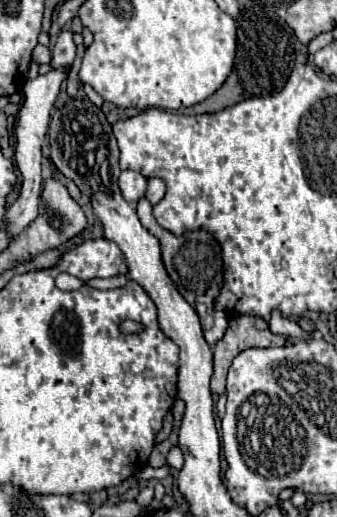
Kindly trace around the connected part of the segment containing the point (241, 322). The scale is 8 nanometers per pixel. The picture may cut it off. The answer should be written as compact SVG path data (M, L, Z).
M237 314L229 320L229 328L225 336L215 346L215 372L211 376L211 392L225 392L225 378L233 358L251 346L267 348L267 346L285 346L287 338L277 336L269 330L269 324L263 318L253 318L245 314Z

